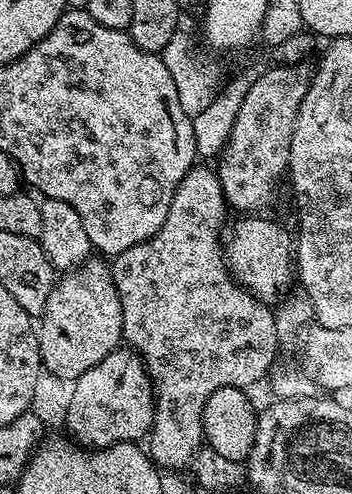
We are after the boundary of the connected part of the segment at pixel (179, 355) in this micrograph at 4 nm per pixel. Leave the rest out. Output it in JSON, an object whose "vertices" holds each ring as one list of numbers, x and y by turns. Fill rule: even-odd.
{"vertices":[[195,164,180,180,179,187,174,190,172,204,168,208,168,216,164,220,164,224,160,224,160,228,148,240,115,254,112,258,114,283,122,305,122,337,125,345,141,356,146,370,150,373,150,381,154,383,154,423,148,435,148,443,150,442,148,453,154,465,163,471,185,471,189,467,190,461,194,459,194,454,203,449,204,404,208,404,208,398,212,396,212,392,229,386,251,388,250,386,256,385,266,373,268,373,267,375,271,373,270,365,273,364,274,357,280,350,274,318,275,311,267,303,260,301,251,290,247,290,237,278,232,276,224,253,224,227,227,225,226,210,228,211,228,203,224,196,224,188,220,188,217,169,210,167,209,170,206,166]]}

